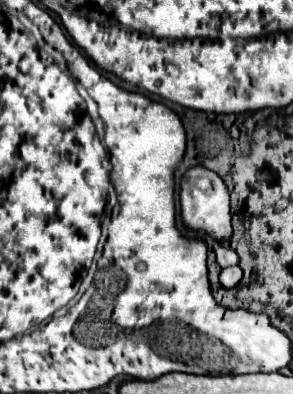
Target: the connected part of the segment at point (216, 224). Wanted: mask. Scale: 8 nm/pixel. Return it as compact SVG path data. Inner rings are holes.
M192 166L188 172L182 176L182 186L180 186L180 204L182 204L182 222L196 232L202 234L212 234L214 240L230 238L232 236L232 226L230 226L230 204L228 204L228 188L224 180L204 168L204 166Z

